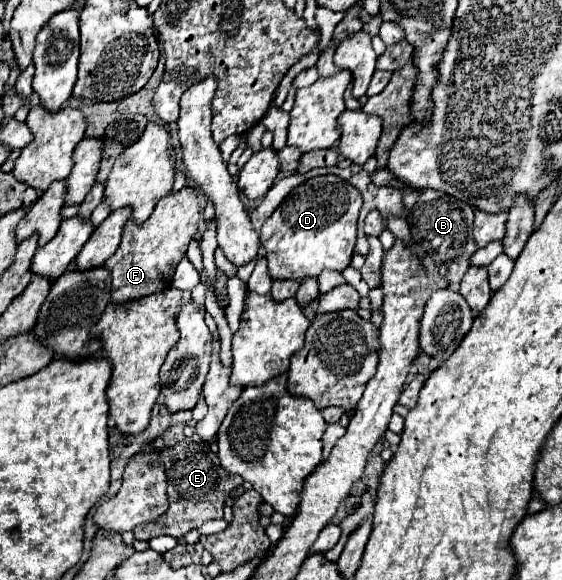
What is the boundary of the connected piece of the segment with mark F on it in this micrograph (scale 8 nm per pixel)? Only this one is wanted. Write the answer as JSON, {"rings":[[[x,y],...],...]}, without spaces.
{"rings":[[[192,185],[172,191],[160,199],[144,225],[136,225],[130,219],[124,227],[124,237],[118,251],[104,263],[104,267],[112,273],[112,303],[126,303],[170,287],[176,265],[186,255],[190,241],[196,237],[198,223],[200,205]]]}

